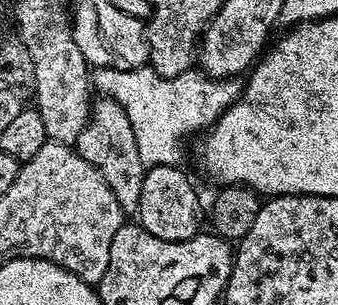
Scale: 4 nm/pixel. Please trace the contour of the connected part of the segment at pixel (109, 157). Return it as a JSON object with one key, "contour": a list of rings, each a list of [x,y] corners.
{"contour":[[[108,98],[97,99],[92,101],[89,121],[83,134],[79,134],[75,150],[87,162],[91,162],[99,174],[103,174],[103,180],[111,188],[119,206],[126,213],[133,214],[139,206],[139,193],[143,190],[146,169],[139,158],[139,146],[135,146],[135,130],[117,102]]]}

